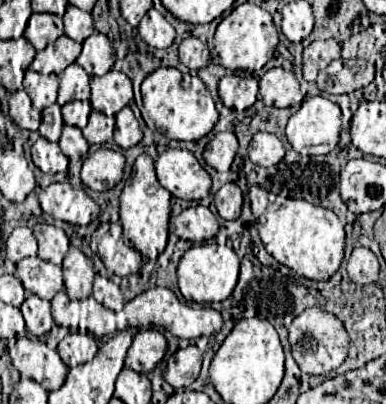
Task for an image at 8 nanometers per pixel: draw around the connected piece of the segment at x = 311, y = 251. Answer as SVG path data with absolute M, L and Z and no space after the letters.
M251 188L251 208L257 220L259 236L265 244L265 250L283 266L295 270L299 276L325 282L329 280L343 262L345 248L345 230L339 218L321 206L313 206L305 200L291 200L269 194L261 188Z

